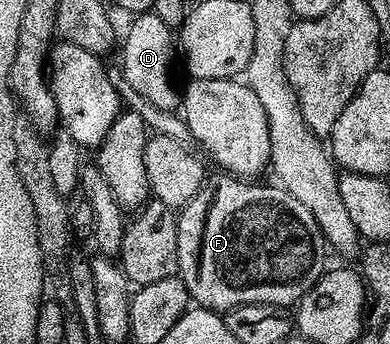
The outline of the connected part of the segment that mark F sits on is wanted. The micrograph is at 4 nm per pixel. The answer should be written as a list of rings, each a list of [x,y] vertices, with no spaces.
[[[232,175],[220,176],[214,181],[213,178],[206,180],[201,190],[180,206],[177,213],[177,272],[190,298],[198,306],[214,311],[228,311],[247,303],[296,306],[327,269],[327,242],[311,211],[276,184],[253,185],[257,183]]]

